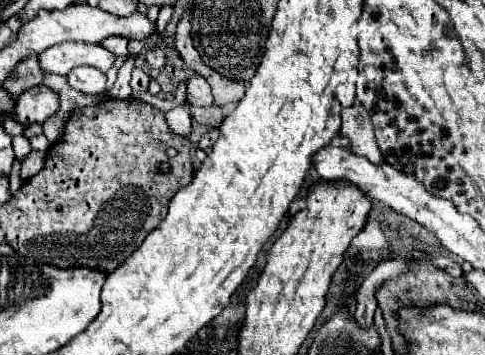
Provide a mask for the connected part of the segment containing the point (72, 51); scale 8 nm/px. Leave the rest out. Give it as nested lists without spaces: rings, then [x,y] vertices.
[[[68,41],[40,53],[38,61],[44,73],[56,73],[66,77],[74,67],[80,67],[80,65],[90,65],[106,73],[116,61],[116,57],[110,51],[106,51],[102,45]]]

